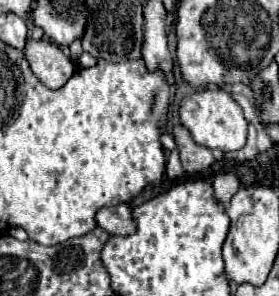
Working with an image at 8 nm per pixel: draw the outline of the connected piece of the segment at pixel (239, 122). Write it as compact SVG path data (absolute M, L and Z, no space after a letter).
M201 90L185 96L179 106L181 124L191 132L193 140L209 150L221 150L221 152L233 152L241 150L247 140L247 122L243 118L241 106L229 96L225 90Z

